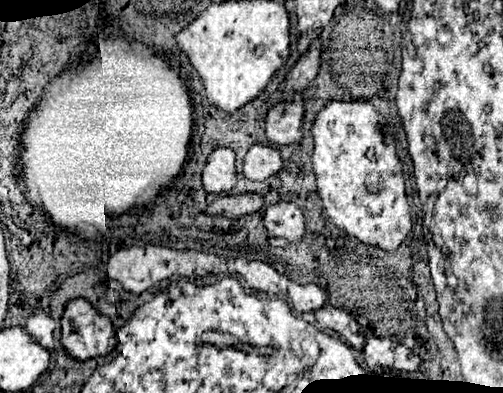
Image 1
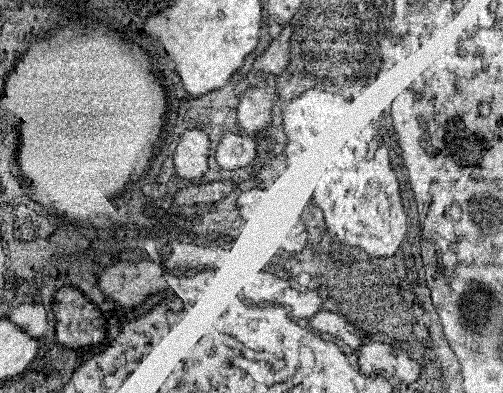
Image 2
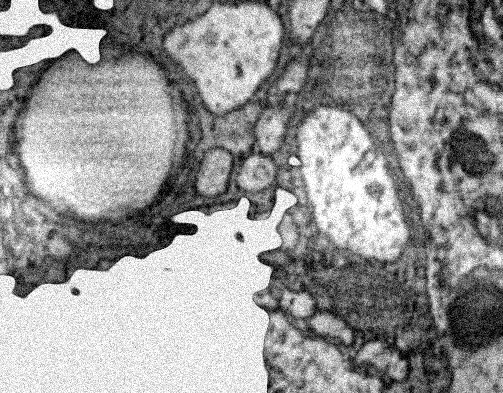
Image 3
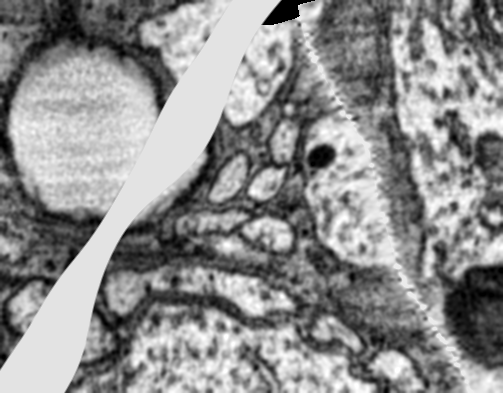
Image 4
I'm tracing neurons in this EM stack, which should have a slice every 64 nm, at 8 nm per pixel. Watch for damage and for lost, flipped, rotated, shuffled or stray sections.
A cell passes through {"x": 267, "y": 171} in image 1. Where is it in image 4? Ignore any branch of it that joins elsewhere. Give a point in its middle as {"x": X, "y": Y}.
{"x": 267, "y": 184}

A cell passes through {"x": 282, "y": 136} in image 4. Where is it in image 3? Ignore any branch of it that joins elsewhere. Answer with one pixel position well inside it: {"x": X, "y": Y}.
{"x": 271, "y": 129}

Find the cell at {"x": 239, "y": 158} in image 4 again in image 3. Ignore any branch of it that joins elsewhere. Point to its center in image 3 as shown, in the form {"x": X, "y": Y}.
{"x": 212, "y": 180}

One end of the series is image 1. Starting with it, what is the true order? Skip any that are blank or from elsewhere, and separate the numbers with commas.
1, 2, 3, 4

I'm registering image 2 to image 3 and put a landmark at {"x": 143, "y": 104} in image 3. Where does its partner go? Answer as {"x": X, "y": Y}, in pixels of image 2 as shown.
{"x": 120, "y": 82}

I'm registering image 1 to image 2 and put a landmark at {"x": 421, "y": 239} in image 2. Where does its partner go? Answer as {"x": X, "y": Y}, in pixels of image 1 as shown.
{"x": 427, "y": 236}

